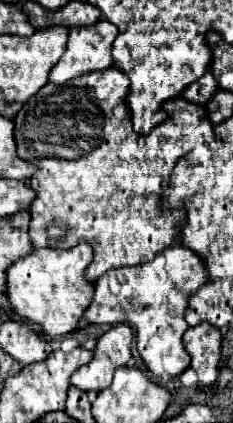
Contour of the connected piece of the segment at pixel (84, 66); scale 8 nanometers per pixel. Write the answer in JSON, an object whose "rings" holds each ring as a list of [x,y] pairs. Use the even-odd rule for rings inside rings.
{"rings":[[[105,19],[91,27],[71,27],[63,57],[49,73],[49,81],[63,85],[85,73],[111,67],[111,43],[119,31]]]}

